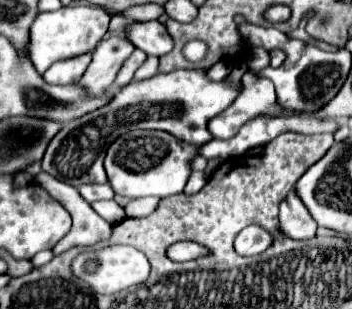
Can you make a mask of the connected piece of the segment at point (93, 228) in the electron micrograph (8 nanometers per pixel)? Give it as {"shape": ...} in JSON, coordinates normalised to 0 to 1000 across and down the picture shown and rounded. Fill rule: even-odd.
{"shape":[[[116,557],[111,570],[99,570],[99,589],[111,602],[122,602],[134,621],[145,621],[145,634],[156,647],[168,647],[190,686],[207,706],[207,731],[190,751],[190,764],[179,764],[179,777],[168,777],[168,790],[151,803],[151,822],[179,822],[196,803],[253,803],[270,796],[287,777],[304,777],[321,751],[321,725],[310,725],[304,712],[293,712],[230,634],[224,621],[196,602],[179,595],[156,576],[145,576],[134,557]]]}

